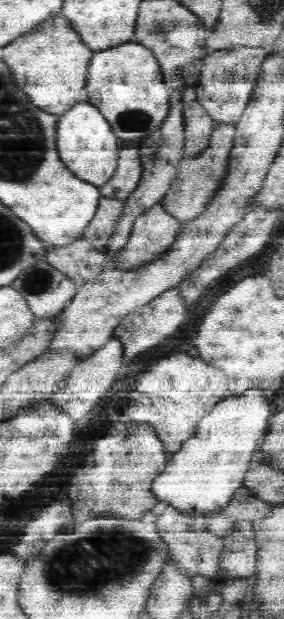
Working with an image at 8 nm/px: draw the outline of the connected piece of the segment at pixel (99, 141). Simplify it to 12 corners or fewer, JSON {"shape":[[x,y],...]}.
{"shape":[[92,103],[60,116],[57,146],[66,167],[103,186],[121,143]]}

